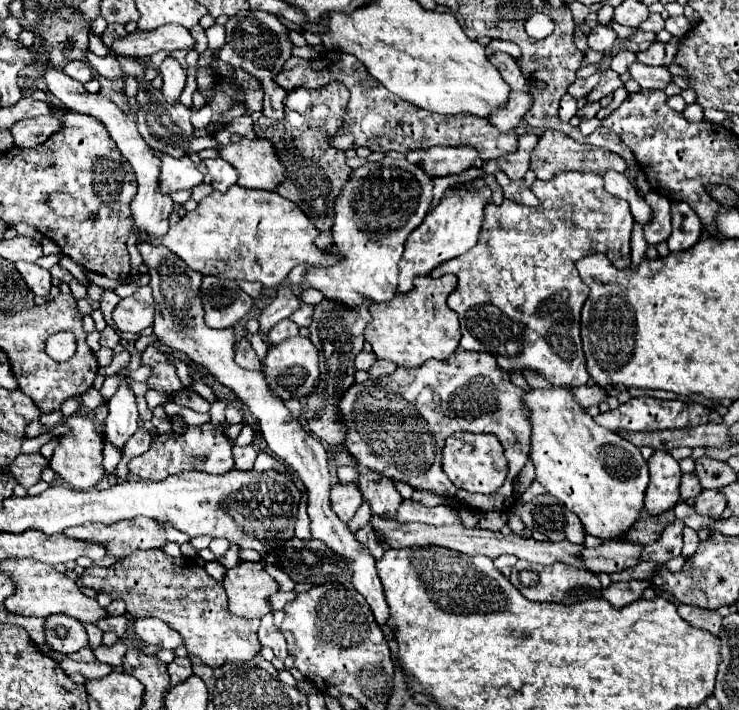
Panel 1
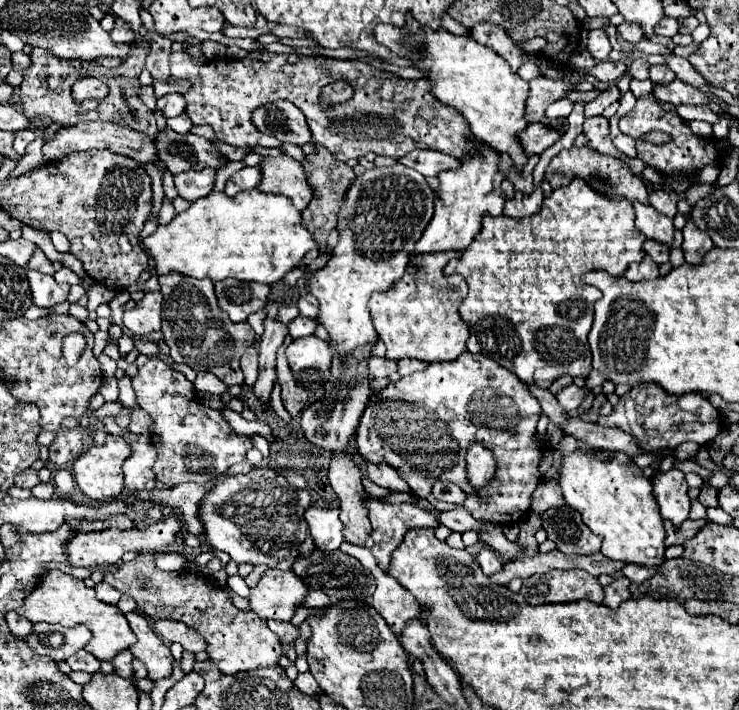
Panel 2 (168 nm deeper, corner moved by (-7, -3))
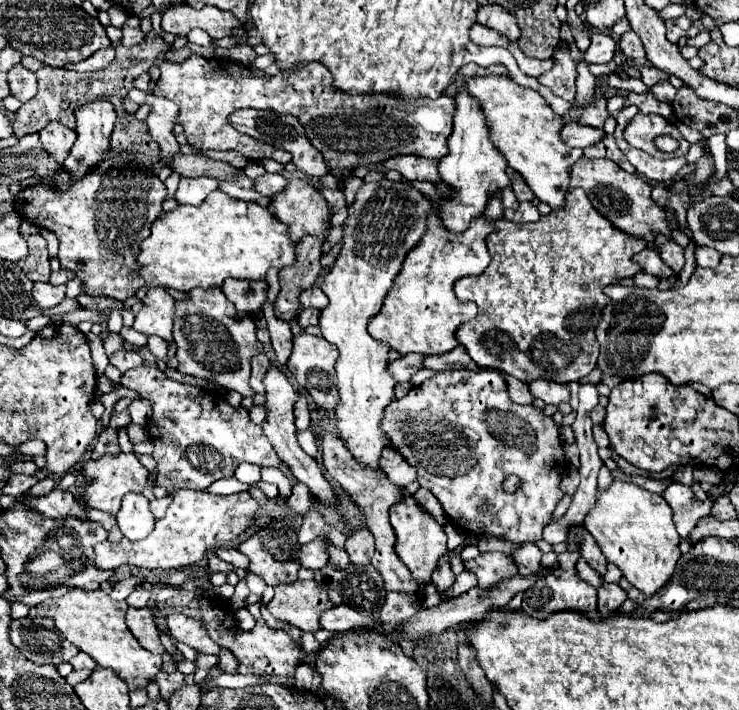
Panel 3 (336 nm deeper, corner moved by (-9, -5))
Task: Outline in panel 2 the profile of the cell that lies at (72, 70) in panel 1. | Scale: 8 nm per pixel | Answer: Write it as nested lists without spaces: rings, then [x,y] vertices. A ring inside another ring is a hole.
[[[85,76],[85,78],[79,78],[75,84],[73,84],[73,98],[83,102],[87,98],[95,98],[95,100],[103,100],[107,96],[109,88],[107,84],[103,84],[99,78],[93,78],[93,76]]]

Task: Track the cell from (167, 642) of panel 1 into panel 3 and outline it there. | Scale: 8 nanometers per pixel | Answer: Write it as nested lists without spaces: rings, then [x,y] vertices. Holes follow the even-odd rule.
[[[169,614],[167,616],[167,626],[169,634],[177,642],[185,642],[191,648],[199,650],[201,654],[219,654],[219,644],[215,644],[209,634],[205,624],[197,618],[185,618],[183,614]]]

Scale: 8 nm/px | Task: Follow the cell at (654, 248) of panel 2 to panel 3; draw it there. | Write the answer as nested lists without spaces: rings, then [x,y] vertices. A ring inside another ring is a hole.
[[[645,248],[641,254],[637,254],[637,264],[641,266],[643,272],[647,272],[647,274],[651,274],[651,276],[657,276],[659,280],[661,280],[661,278],[667,280],[667,278],[673,276],[671,268],[663,264],[663,260],[659,258],[659,254],[657,254],[655,250]]]

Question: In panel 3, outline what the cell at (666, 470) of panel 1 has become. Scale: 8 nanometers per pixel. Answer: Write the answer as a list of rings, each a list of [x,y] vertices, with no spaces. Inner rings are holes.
[[[679,482],[669,484],[669,488],[663,492],[663,498],[675,512],[673,520],[681,538],[689,538],[697,522],[701,518],[711,516],[711,506],[713,506],[711,500],[705,500],[705,502],[699,500],[699,504],[695,504],[695,494],[685,484],[679,484]]]

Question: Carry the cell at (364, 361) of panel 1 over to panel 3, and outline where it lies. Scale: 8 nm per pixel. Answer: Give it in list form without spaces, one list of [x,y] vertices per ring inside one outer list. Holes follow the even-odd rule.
[[[401,356],[399,360],[393,360],[389,364],[389,372],[393,374],[395,380],[399,382],[409,382],[415,372],[423,368],[425,356]]]

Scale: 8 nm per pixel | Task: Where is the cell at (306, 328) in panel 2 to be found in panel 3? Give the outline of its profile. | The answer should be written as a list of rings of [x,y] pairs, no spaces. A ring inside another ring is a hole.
[[[305,308],[301,314],[299,314],[299,326],[311,326],[311,324],[317,324],[319,322],[319,310],[317,308]]]

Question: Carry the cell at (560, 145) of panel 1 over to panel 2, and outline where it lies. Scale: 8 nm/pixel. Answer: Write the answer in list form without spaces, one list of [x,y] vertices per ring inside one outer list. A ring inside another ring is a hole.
[[[589,146],[583,148],[569,148],[569,150],[561,150],[547,166],[545,170],[545,180],[551,184],[551,188],[561,188],[567,186],[573,178],[581,178],[585,180],[593,190],[605,194],[605,196],[617,196],[617,198],[627,198],[627,200],[639,200],[639,202],[649,202],[649,192],[647,186],[643,182],[641,176],[631,174],[629,166],[623,160],[617,160],[613,156],[605,156]],[[559,170],[563,172],[563,176],[557,176]]]

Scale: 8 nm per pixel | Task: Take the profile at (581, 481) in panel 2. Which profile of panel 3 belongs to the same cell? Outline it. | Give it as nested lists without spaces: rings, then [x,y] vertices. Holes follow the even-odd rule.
[[[613,482],[609,490],[597,492],[597,504],[587,514],[585,528],[593,534],[605,558],[613,562],[623,572],[623,578],[645,598],[651,598],[667,584],[681,558],[681,538],[673,524],[673,510],[661,494],[647,492],[635,484]]]

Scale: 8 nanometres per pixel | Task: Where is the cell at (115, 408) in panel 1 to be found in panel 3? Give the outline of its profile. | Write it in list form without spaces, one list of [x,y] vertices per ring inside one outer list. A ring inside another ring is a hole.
[[[127,494],[117,512],[117,526],[129,540],[143,540],[149,536],[155,526],[155,518],[149,512],[149,500],[143,494]]]

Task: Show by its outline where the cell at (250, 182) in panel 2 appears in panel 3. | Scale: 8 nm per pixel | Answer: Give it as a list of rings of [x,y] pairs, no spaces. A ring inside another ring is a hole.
[[[265,174],[255,180],[255,190],[261,192],[263,196],[273,198],[277,192],[283,192],[287,180],[281,174]]]

